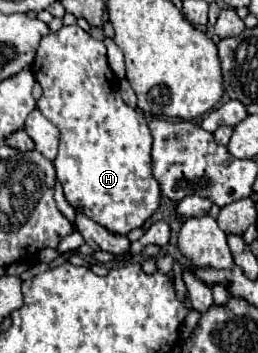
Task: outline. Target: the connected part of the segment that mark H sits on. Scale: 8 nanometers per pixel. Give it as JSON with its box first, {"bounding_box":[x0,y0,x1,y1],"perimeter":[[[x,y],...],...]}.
{"bounding_box":[32,25,160,235],"perimeter":[[[78,25],[62,27],[42,37],[36,59],[32,63],[32,73],[44,91],[38,101],[38,109],[60,131],[60,147],[54,159],[54,167],[68,203],[82,209],[86,217],[100,223],[112,233],[126,235],[132,229],[142,227],[142,223],[160,205],[160,189],[150,173],[152,135],[148,131],[144,113],[126,107],[126,103],[122,101],[116,75],[108,65],[106,45]]]}

